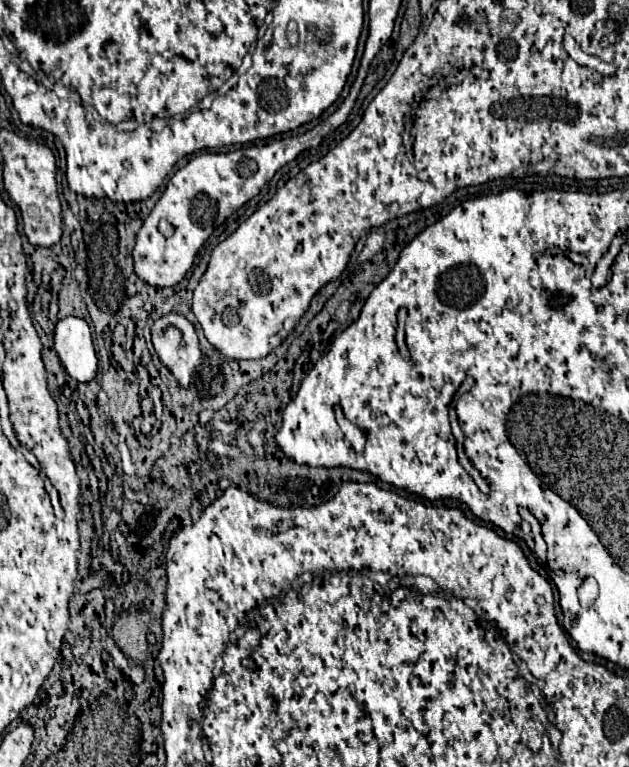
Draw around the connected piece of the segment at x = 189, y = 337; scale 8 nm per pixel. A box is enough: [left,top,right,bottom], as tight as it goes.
[152,313,202,389]

